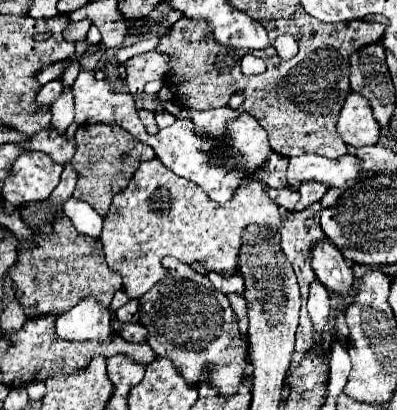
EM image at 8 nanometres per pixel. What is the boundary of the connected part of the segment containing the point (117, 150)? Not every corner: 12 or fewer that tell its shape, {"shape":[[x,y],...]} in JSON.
{"shape":[[79,127],[73,197],[105,217],[153,159],[123,127]]}

